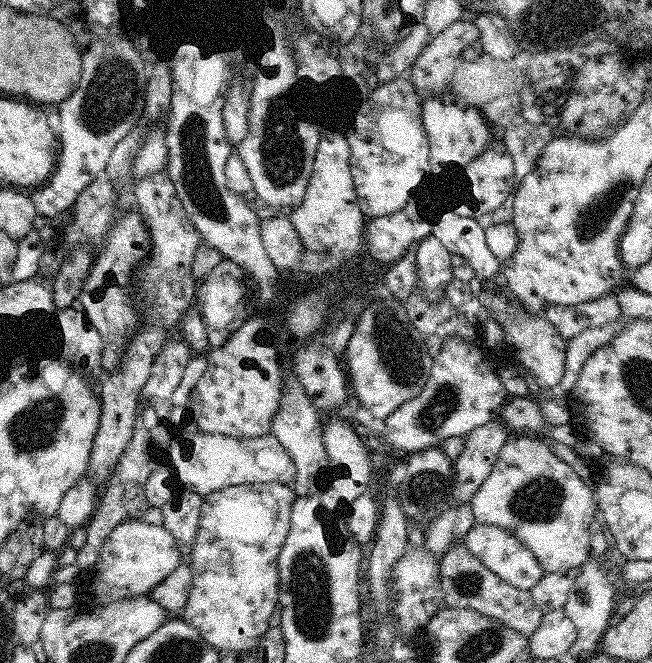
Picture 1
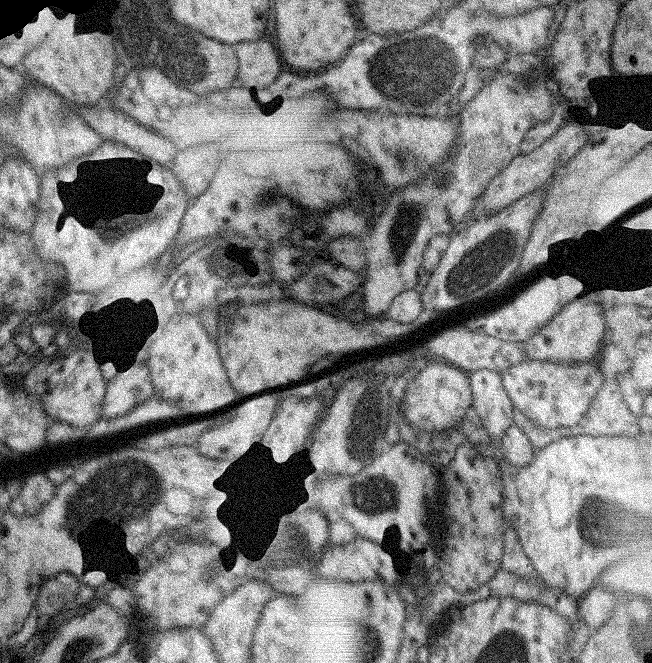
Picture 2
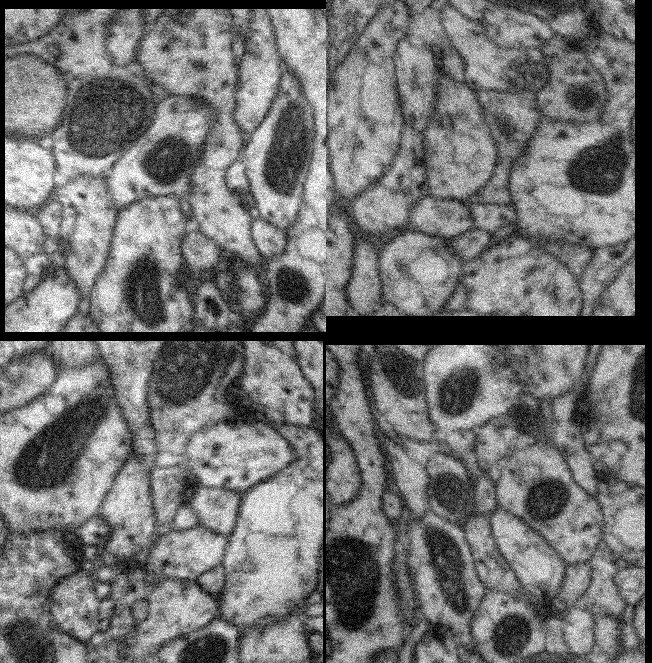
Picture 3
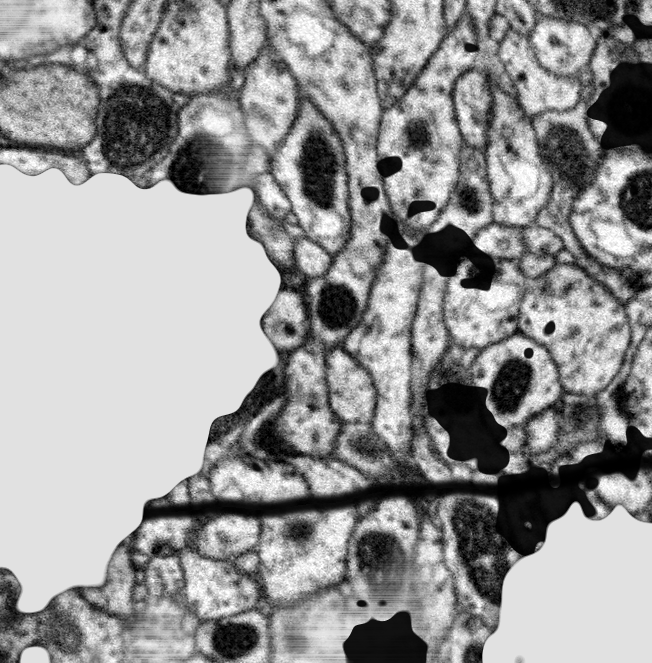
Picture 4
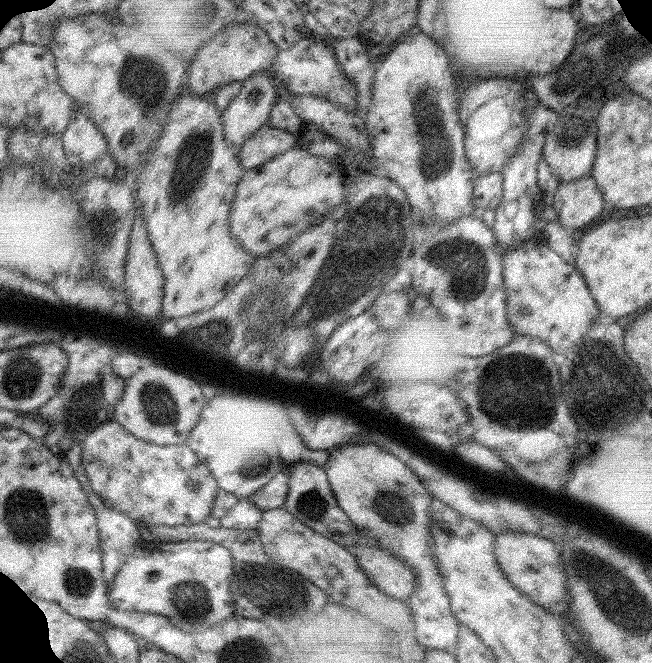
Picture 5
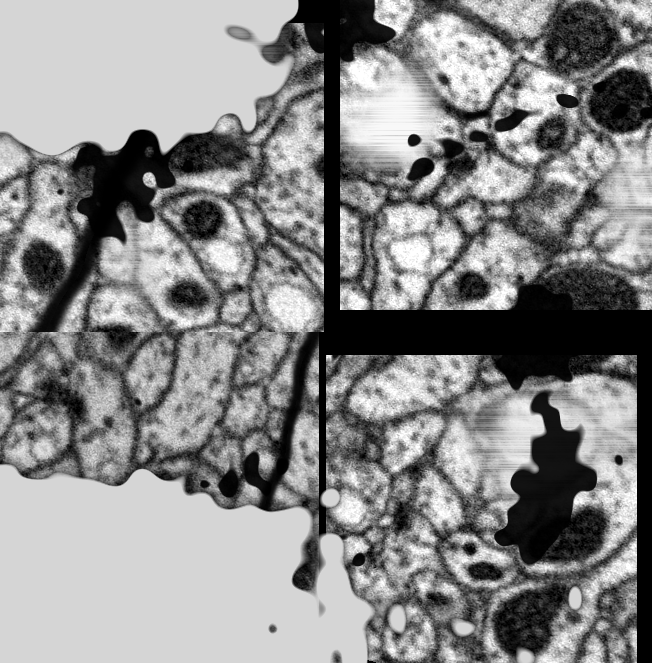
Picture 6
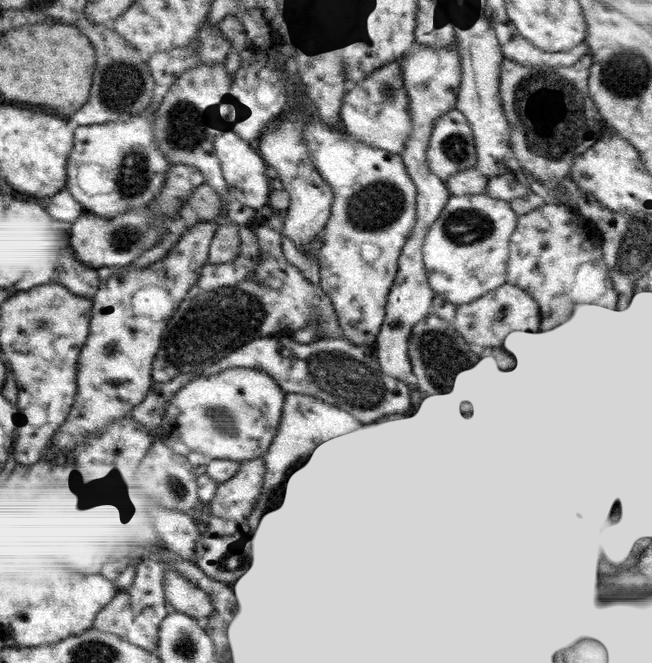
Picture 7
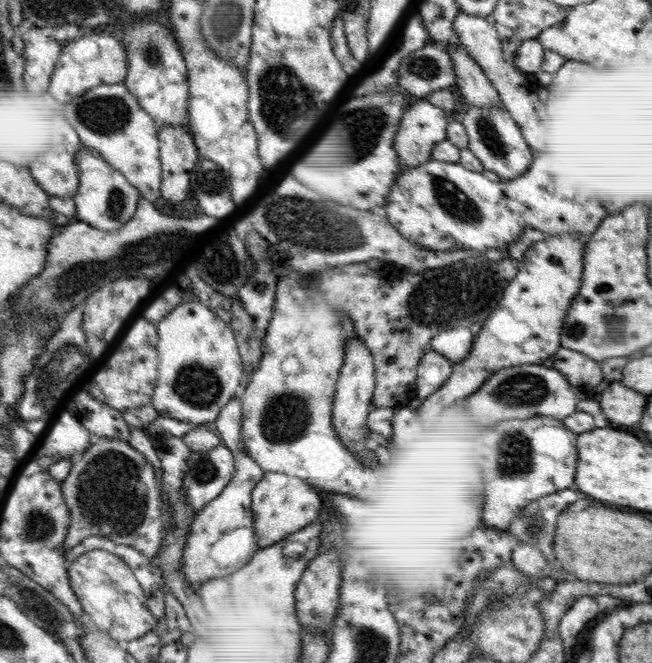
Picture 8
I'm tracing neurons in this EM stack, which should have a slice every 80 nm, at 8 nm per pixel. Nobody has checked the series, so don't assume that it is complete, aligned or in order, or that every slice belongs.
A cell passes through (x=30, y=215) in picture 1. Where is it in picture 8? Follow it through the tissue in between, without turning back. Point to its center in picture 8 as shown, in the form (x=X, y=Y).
(x=622, y=405)

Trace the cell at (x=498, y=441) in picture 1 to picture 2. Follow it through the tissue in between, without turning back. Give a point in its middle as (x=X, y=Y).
(x=364, y=559)

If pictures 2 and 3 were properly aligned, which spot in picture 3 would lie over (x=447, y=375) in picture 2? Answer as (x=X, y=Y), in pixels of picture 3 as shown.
(x=400, y=248)

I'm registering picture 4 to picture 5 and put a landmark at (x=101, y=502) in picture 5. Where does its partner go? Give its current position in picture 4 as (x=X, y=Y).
(x=633, y=336)

